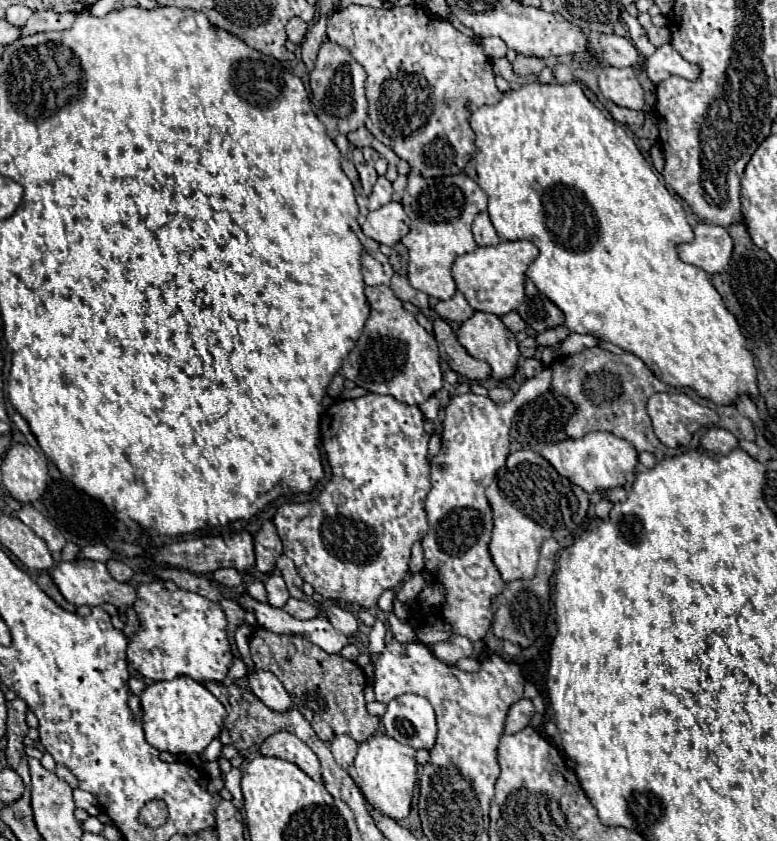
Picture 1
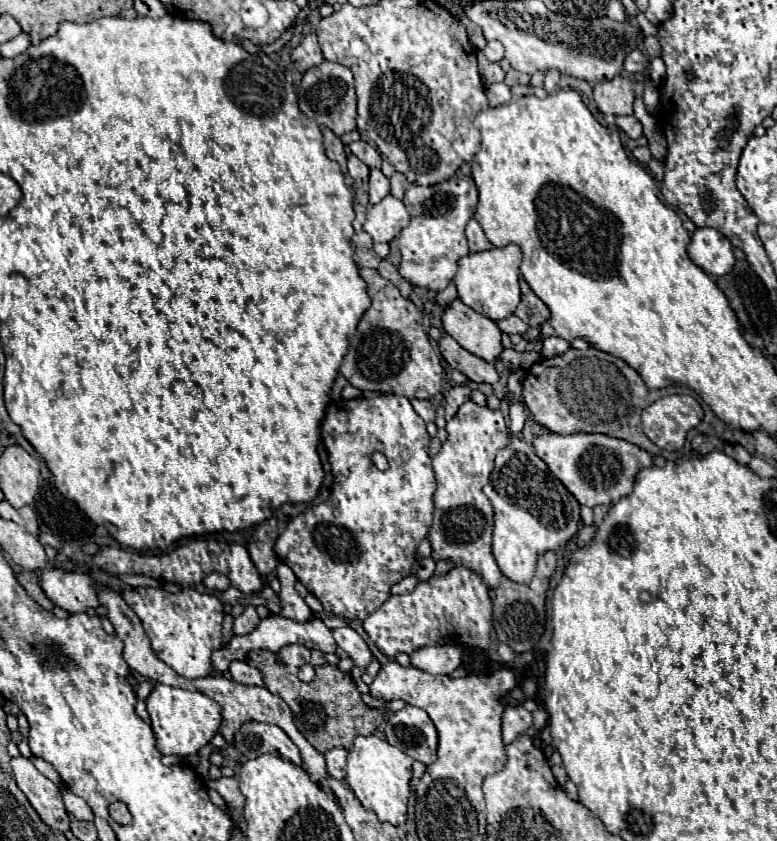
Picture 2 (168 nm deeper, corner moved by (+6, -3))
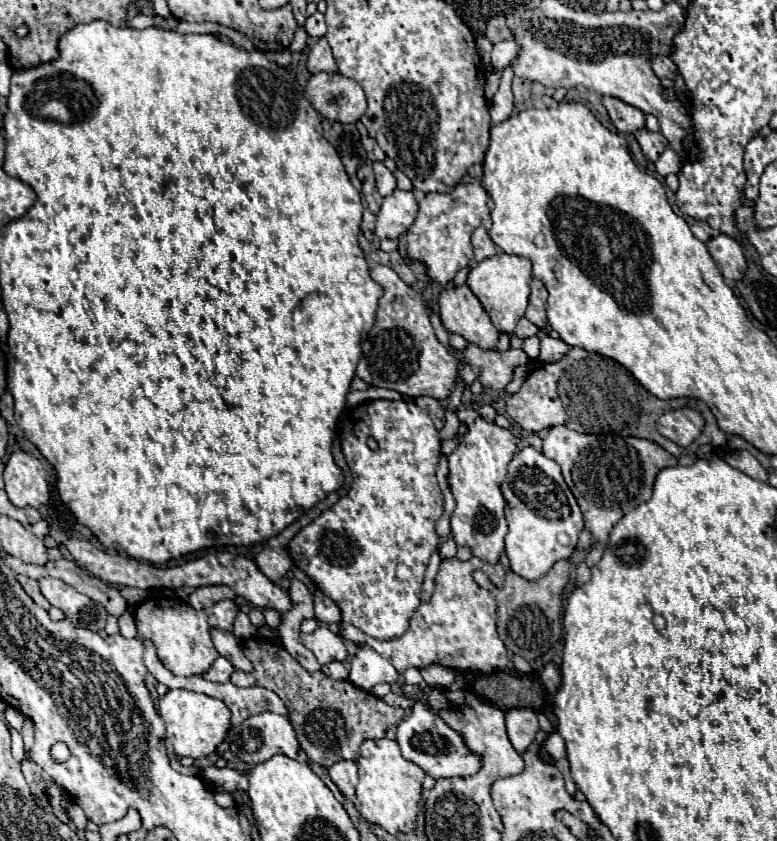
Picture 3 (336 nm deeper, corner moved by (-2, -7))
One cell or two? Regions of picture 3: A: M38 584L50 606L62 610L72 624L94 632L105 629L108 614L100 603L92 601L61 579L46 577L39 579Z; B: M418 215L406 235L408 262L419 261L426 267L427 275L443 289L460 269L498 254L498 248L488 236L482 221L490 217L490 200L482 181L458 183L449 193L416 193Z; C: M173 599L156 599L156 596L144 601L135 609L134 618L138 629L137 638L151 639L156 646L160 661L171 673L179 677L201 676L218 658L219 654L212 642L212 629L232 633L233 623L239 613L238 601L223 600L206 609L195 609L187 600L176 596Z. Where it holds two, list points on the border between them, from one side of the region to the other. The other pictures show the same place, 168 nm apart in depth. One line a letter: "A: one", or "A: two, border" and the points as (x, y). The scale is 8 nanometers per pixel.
A: one
B: two, border (480, 226), (470, 236), (475, 261)
C: one

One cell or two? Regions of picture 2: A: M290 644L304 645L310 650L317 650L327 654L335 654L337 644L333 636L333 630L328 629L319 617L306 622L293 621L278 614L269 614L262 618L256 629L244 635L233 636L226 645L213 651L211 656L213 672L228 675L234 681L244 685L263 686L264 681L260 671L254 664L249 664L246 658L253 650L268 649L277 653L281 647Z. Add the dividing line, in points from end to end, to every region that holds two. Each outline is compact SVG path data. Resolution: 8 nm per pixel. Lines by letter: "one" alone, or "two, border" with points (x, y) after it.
A: two, border (245, 659), (232, 660), (228, 664), (227, 672)

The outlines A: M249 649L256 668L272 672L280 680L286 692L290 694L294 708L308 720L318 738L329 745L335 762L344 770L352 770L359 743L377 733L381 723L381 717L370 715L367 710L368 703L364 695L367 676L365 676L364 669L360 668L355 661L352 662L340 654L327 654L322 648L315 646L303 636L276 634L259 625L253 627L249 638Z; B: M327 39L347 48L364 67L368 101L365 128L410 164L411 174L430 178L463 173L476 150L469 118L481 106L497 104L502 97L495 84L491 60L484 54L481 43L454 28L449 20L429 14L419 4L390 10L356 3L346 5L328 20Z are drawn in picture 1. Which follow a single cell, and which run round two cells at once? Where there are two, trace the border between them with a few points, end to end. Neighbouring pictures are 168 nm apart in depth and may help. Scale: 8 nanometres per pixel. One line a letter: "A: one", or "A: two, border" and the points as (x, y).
A: two, border (327, 743), (341, 733), (349, 734), (358, 743)
B: one

